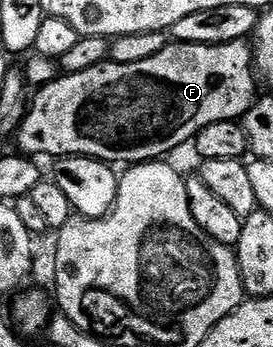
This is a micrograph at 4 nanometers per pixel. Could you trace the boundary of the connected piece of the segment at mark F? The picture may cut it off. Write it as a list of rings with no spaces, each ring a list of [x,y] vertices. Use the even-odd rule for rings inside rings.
[[[233,41],[227,45],[183,45],[181,43],[167,43],[156,55],[150,59],[140,59],[140,63],[103,63],[92,67],[88,71],[79,73],[68,73],[58,75],[47,85],[41,86],[38,93],[33,94],[26,110],[26,118],[18,127],[16,142],[23,154],[38,155],[34,153],[43,153],[49,159],[59,157],[94,157],[98,161],[115,163],[114,161],[126,161],[125,163],[141,163],[143,161],[153,161],[155,159],[165,158],[165,153],[170,153],[173,149],[178,149],[182,144],[193,142],[198,136],[198,132],[212,123],[224,123],[225,121],[238,121],[245,117],[247,111],[254,106],[256,92],[254,93],[254,77],[256,81],[256,69],[252,64],[252,49],[246,41]]]

